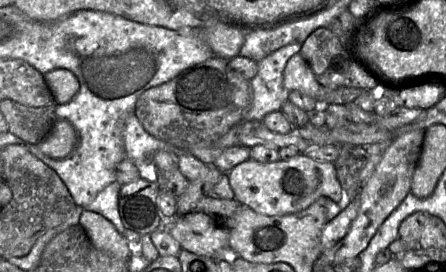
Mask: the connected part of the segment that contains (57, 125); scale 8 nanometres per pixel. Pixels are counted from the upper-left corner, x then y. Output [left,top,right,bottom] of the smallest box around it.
[38,119,78,159]

